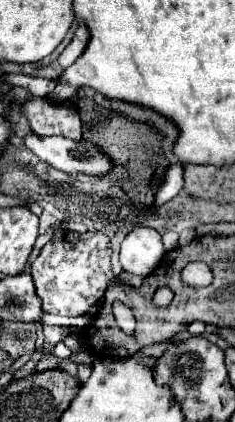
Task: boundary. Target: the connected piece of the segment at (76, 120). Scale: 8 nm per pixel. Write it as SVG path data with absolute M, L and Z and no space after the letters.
M34 97L24 105L30 127L38 135L62 135L82 139L82 121L70 101L54 105L48 97Z

